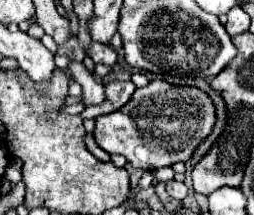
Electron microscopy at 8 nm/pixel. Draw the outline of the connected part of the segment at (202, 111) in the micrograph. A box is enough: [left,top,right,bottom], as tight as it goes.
[94,78,216,170]

